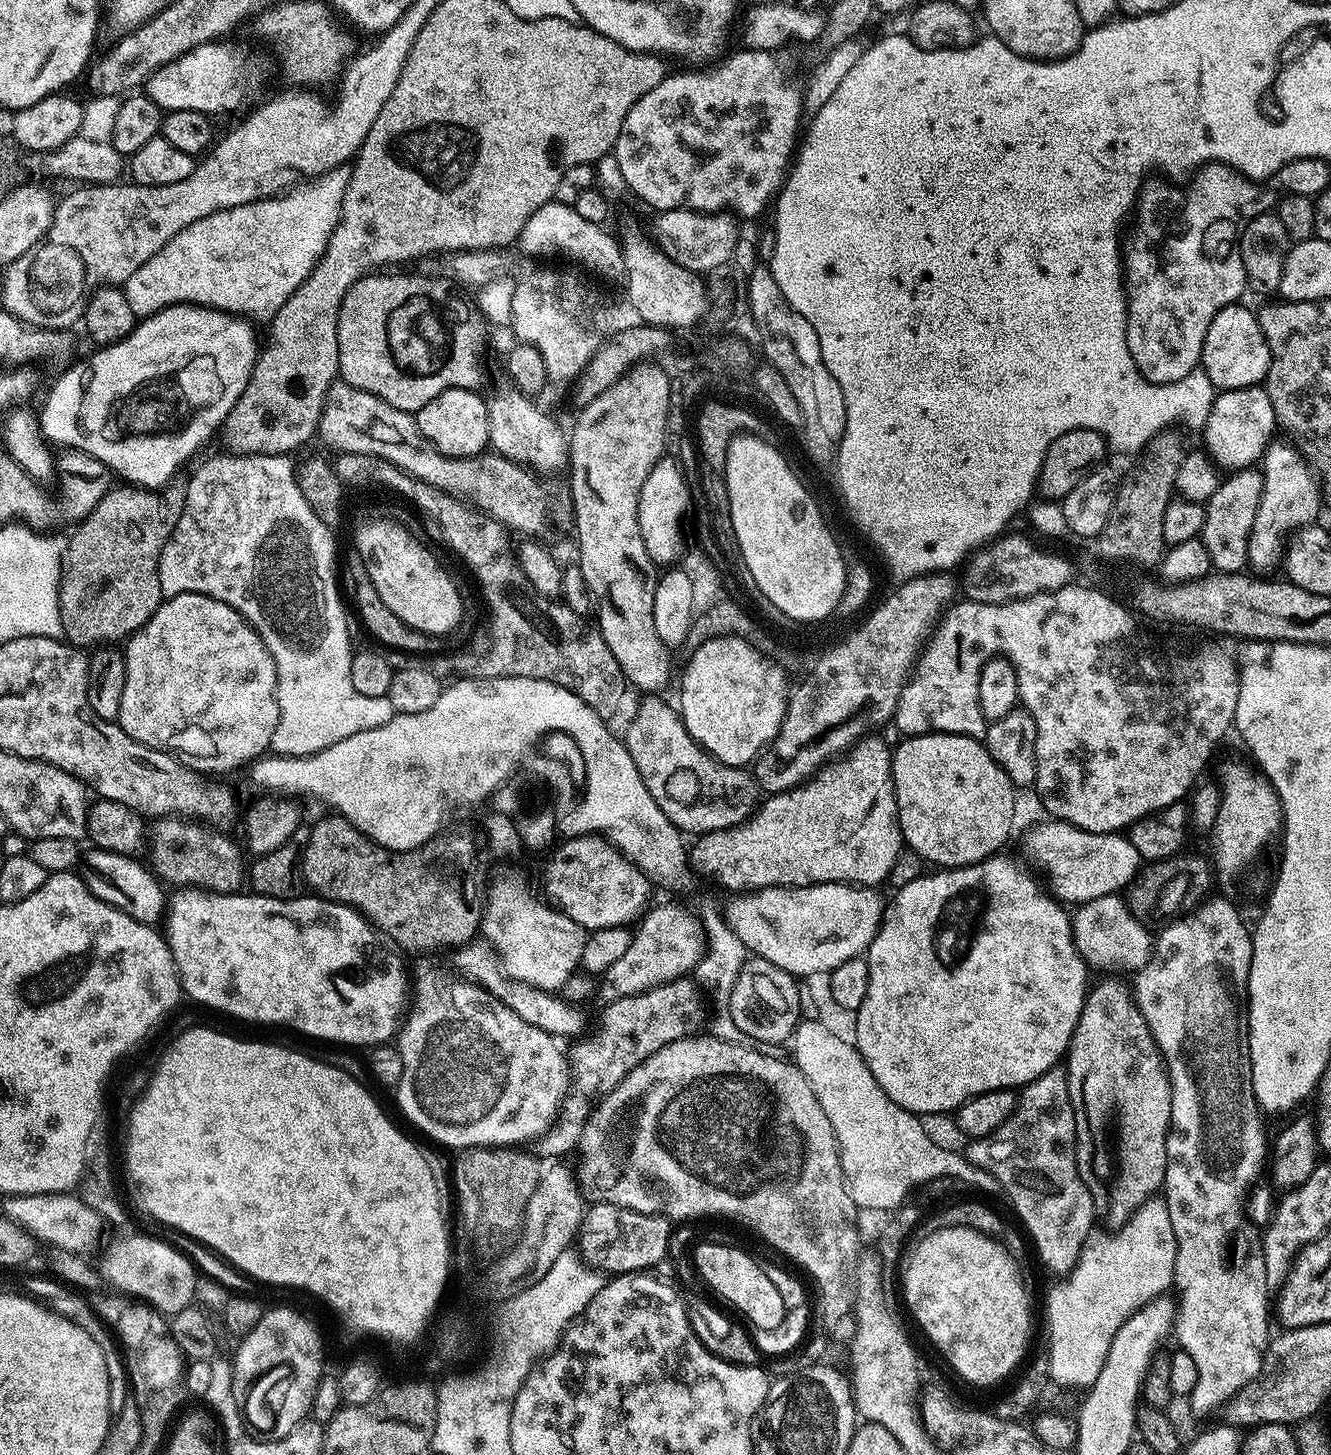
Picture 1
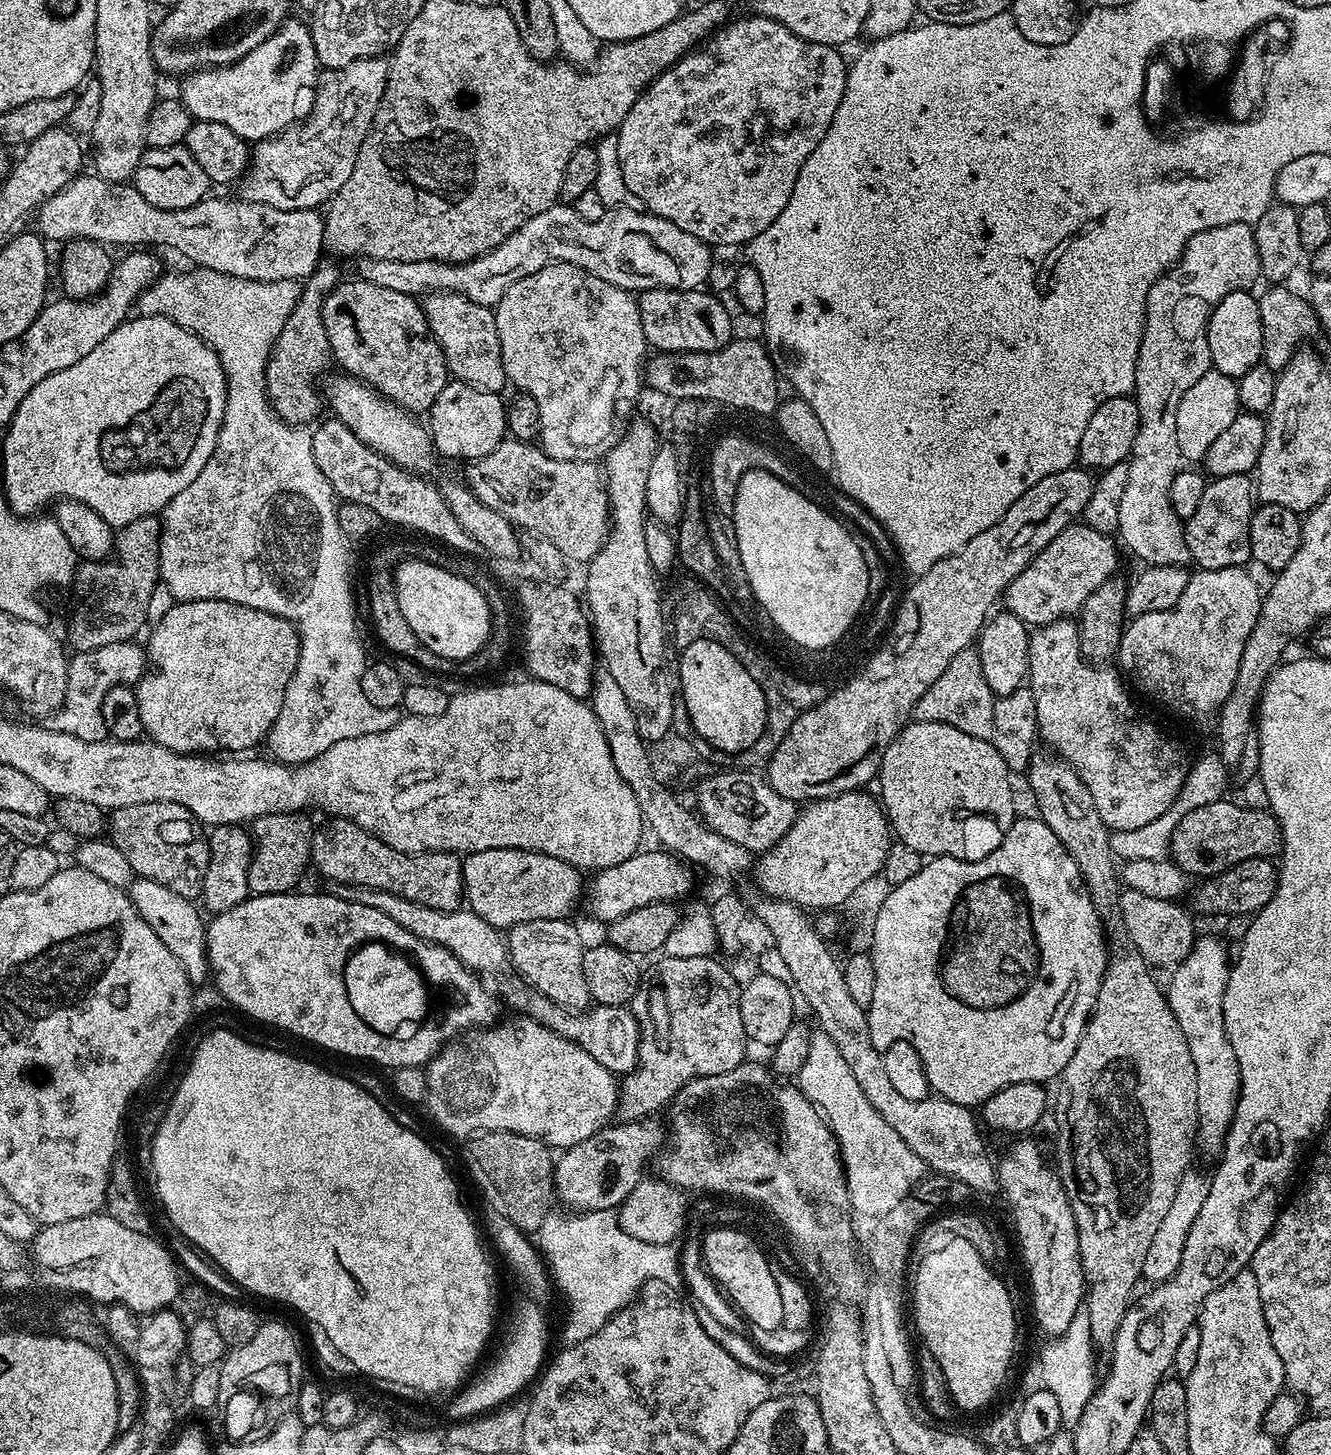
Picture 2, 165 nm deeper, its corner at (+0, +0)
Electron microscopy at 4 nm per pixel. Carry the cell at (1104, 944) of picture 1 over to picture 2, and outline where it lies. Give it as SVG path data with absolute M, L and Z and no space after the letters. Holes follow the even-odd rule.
M1129 887L1120 893L1122 918L1128 936L1153 969L1175 968L1192 952L1192 946L1198 939L1198 931L1181 904L1162 898L1149 898L1147 894L1138 894L1138 890Z

